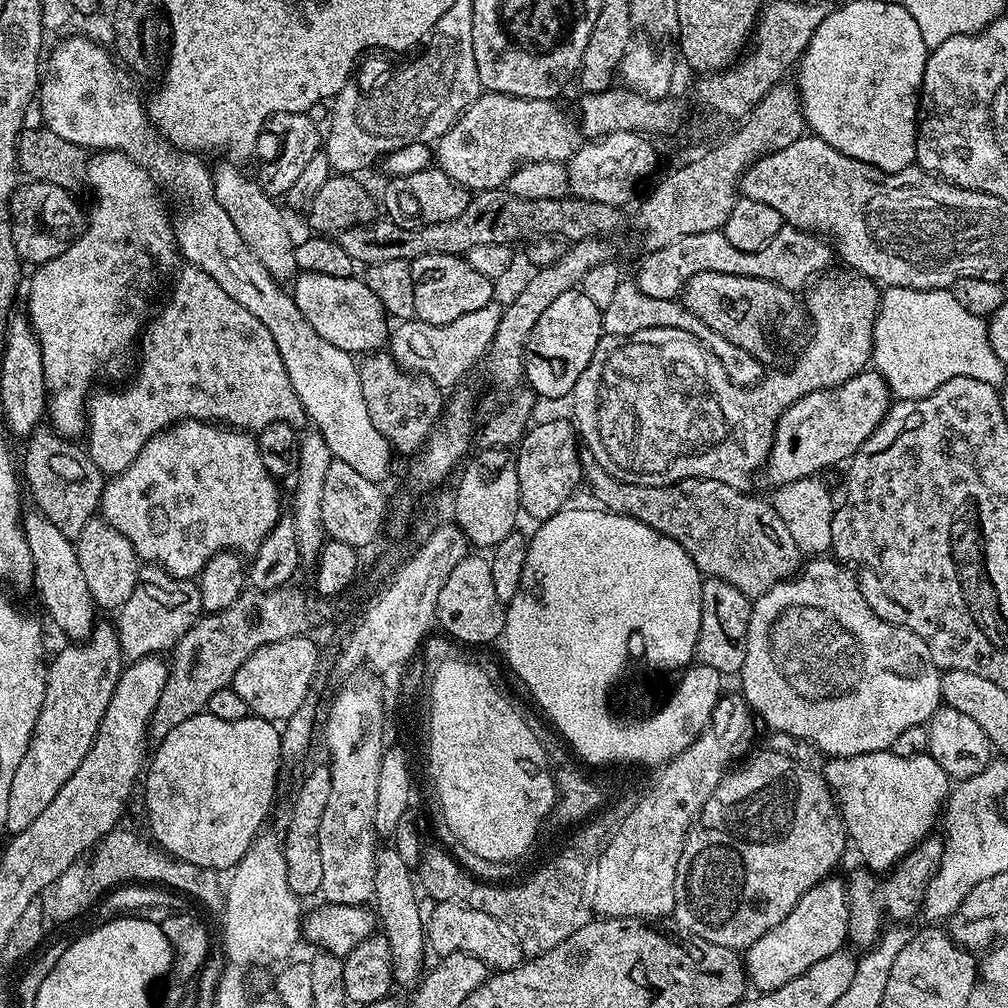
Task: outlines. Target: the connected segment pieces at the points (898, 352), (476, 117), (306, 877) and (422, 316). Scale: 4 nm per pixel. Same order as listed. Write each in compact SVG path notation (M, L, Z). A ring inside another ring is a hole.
M884 288L870 364L888 383L888 391L896 400L928 396L950 382L950 378L978 378L978 382L1000 386L1006 376L998 354L990 346L985 317L970 314L946 288Z
M481 91L478 99L442 134L434 144L434 164L454 182L467 188L469 193L485 192L491 188L503 188L512 177L512 173L522 164L555 160L564 162L578 147L576 128L556 109L551 100L527 100L517 96L507 96L501 92Z
M321 766L304 776L300 789L296 792L296 801L292 804L292 817L288 820L288 829L282 832L286 860L286 879L290 890L296 896L307 898L316 896L322 886L322 854L318 854L318 822L326 811L330 798L330 774L327 767Z
M426 254L426 258L411 261L411 265L415 319L431 324L445 324L454 322L454 318L462 318L462 314L471 314L474 310L482 310L482 306L493 303L493 281L478 274L478 270L474 270L474 266L470 266L464 256Z

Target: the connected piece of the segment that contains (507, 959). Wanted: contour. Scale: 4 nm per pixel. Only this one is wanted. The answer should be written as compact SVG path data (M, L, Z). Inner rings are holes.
M436 902L431 906L432 913L429 911L426 916L426 944L431 951L432 948L436 951L437 957L465 952L478 958L492 970L516 968L525 959L516 935L502 922L490 918L490 914L482 914L463 904Z

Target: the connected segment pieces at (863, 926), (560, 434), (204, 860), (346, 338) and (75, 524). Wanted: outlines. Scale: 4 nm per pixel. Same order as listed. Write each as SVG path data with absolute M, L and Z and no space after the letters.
M929 835L927 840L921 840L890 874L881 877L871 870L859 870L852 877L847 877L848 890L848 938L847 943L860 950L867 950L880 939L885 927L884 915L892 922L908 922L912 915L921 911L924 903L924 892L932 881L932 876L940 868L940 859L944 853L944 841L939 835Z
M544 420L541 424L533 423L525 432L524 437L514 452L516 469L518 470L518 486L520 487L520 507L523 515L533 516L533 521L549 520L558 514L569 503L568 500L576 492L576 487L582 484L582 469L580 466L581 449L578 447L578 433L573 421Z
M207 710L200 711L196 716L186 718L184 722L179 722L178 726L174 726L172 730L165 737L163 737L155 745L156 753L151 753L150 759L146 764L146 775L143 777L142 786L144 782L144 808L148 811L148 828L152 833L150 833L151 839L155 841L159 847L163 848L165 852L168 852L172 856L176 856L182 862L194 862L194 866L202 866L203 868L210 868L213 870L221 870L220 868L226 868L226 870L232 870L239 863L243 855L246 854L248 847L251 846L252 841L260 835L262 829L265 827L264 818L267 816L268 811L272 808L272 798L276 794L276 779L280 776L280 764L282 765L282 757L280 753L280 734L281 729L277 727L275 723L264 720L262 717L250 714L246 718L242 718L238 722L222 722L222 718L214 718Z
M300 272L291 281L290 291L298 310L302 310L302 318L306 318L326 342L338 346L338 350L371 354L389 343L390 317L382 302L378 302L378 294L374 294L363 279L356 279L355 275L334 278L330 274Z
M41 426L27 437L24 448L24 470L22 466L22 480L26 485L26 492L32 495L35 507L62 534L75 538L86 526L86 522L97 515L100 499L104 493L106 483L105 473L91 460L87 451L80 448L69 437L48 426Z

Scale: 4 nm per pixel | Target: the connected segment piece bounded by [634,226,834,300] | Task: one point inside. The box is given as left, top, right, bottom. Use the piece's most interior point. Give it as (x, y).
(793, 257)

